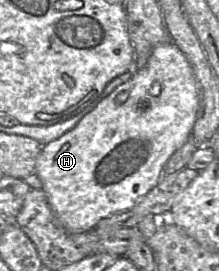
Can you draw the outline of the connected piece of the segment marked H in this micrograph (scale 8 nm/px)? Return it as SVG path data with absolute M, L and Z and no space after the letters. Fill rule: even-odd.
M172 41L156 46L152 50L145 66L136 69L128 81L116 87L107 97L100 100L96 106L82 117L73 129L66 132L58 139L42 146L36 160L35 173L42 182L42 190L46 193L49 204L59 223L70 233L82 233L94 229L101 219L113 213L132 208L144 195L158 184L163 174L164 166L169 158L190 138L195 124L198 106L199 95L195 77L185 55ZM155 81L161 83L161 92L159 95L152 95L150 93L150 89ZM141 102L146 103L147 107L145 109L140 108L139 104Z

